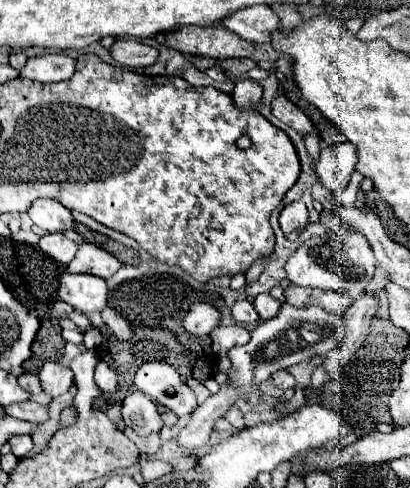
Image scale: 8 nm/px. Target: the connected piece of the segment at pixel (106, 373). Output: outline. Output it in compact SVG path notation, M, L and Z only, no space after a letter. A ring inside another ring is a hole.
M98 363L96 365L96 373L94 373L94 383L100 387L102 393L114 393L116 385L118 385L118 375L116 371L112 371L106 363Z

